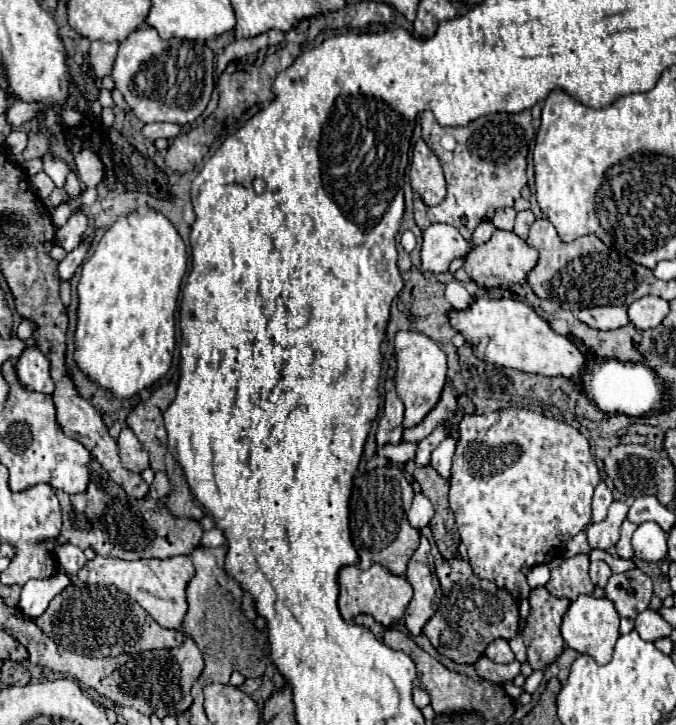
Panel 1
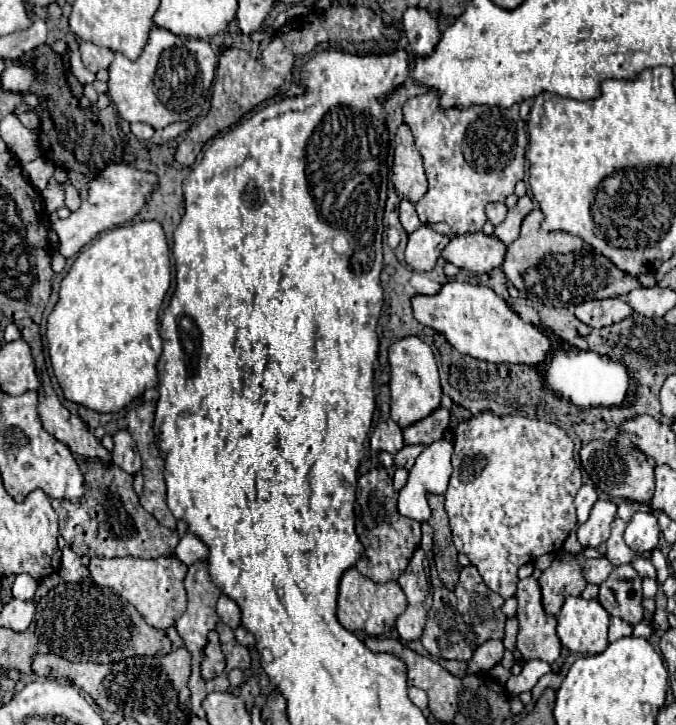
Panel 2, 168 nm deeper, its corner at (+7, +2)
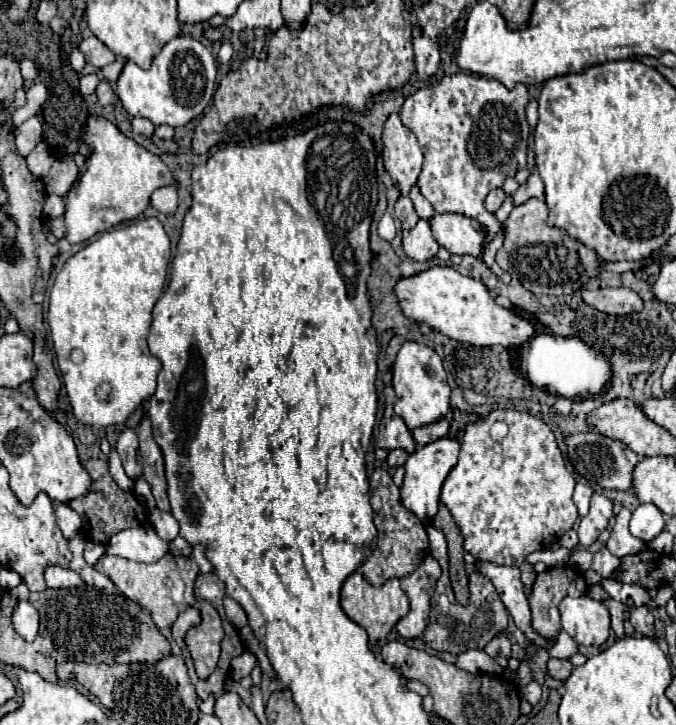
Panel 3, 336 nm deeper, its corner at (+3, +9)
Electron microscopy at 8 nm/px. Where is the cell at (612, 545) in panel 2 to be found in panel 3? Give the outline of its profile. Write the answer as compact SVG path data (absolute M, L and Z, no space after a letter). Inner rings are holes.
M621 508L615 518L615 526L611 530L611 538L605 544L607 550L619 558L627 554L637 554L645 548L645 542L629 532L629 518L631 518L631 510Z

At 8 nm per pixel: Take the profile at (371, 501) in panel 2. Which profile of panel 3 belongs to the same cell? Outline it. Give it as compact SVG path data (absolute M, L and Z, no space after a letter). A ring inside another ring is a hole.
M377 468L373 472L369 484L371 484L369 502L373 506L375 526L379 530L379 536L377 536L377 548L363 562L359 572L365 576L365 580L371 586L381 586L389 578L403 578L403 576L411 574L427 558L427 554L429 554L429 540L427 540L427 532L425 532L423 522L419 522L419 518L415 518L415 514L411 514L401 504L399 488L393 484L393 480L387 474L387 470Z

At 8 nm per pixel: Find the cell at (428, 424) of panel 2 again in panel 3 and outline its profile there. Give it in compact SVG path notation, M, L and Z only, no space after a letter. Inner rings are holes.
M443 418L439 422L413 430L413 438L415 438L417 446L425 446L427 442L435 442L435 440L447 436L447 432L449 432L449 422L447 422L447 418Z

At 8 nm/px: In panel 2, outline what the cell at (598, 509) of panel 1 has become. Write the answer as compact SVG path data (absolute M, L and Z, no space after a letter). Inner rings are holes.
M583 485L575 497L575 507L577 507L577 519L579 523L585 523L595 501L597 501L597 491L591 487L591 485Z

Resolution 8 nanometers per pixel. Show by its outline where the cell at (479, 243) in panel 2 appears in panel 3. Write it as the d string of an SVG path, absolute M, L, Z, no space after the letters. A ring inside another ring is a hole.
M457 212L435 214L431 220L433 236L451 254L479 256L485 248L485 232L479 222Z

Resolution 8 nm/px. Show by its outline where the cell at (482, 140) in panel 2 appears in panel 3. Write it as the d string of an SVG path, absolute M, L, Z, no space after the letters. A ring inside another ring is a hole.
M455 74L445 76L437 86L421 88L409 96L401 110L401 122L417 136L423 150L423 170L419 174L417 186L421 194L433 204L433 208L449 208L449 212L459 212L463 216L475 218L487 234L487 240L495 238L501 230L499 220L487 212L485 196L493 188L501 188L503 180L515 176L517 170L525 168L527 158L527 138L529 124L525 120L525 106L529 104L527 86L519 84L513 88L503 86L501 82L489 78L473 78L473 74Z

